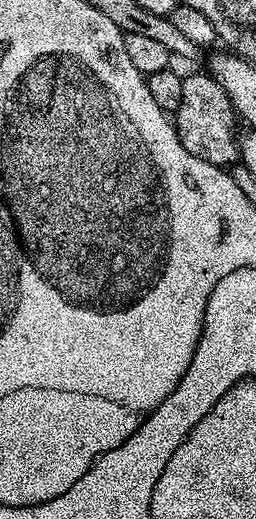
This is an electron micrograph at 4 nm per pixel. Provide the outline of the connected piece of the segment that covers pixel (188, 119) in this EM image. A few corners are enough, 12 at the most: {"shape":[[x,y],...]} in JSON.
{"shape":[[207,71],[184,76],[176,133],[194,158],[232,166],[238,117]]}

